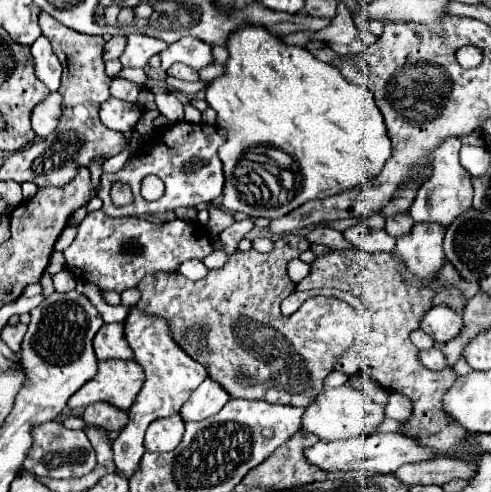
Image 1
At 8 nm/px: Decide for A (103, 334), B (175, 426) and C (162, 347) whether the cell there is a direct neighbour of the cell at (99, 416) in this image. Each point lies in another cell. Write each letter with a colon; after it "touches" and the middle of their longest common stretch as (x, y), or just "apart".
A: apart
B: apart
C: touches (127, 422)

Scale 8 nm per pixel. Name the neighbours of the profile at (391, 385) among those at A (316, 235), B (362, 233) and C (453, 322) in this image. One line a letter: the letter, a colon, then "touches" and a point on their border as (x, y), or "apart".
A: touches (343, 250)
B: touches (372, 252)
C: touches (421, 317)

